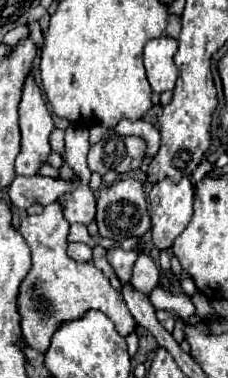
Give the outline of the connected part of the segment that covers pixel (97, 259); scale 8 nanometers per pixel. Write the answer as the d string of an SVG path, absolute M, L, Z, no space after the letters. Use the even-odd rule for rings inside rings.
M95 246L95 248L93 248L93 264L95 264L97 268L101 268L101 272L111 280L111 284L113 284L117 290L121 290L121 282L119 282L119 278L115 276L113 268L109 266L109 262L107 262L107 258L105 258L105 250L103 250L101 246Z

